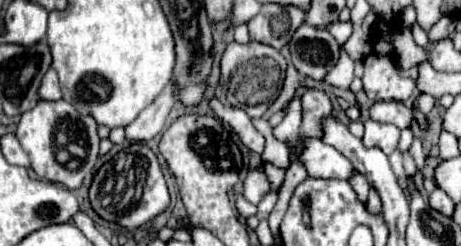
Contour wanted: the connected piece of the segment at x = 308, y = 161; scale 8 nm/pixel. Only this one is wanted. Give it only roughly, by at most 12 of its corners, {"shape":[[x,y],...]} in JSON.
{"shape":[[298,137],[298,161],[314,179],[350,179],[352,163],[314,137]]}

